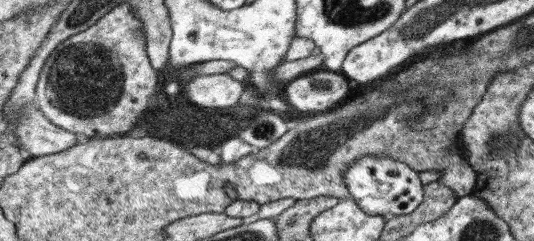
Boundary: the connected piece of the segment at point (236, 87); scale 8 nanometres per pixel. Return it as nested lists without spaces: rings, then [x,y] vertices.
[[[227,72],[197,76],[180,85],[180,91],[188,100],[204,108],[232,107],[237,104],[240,94],[246,87]]]

